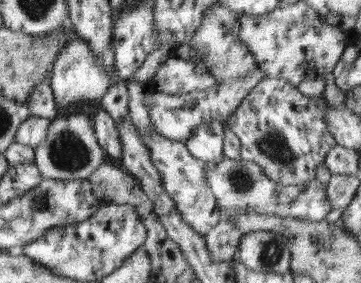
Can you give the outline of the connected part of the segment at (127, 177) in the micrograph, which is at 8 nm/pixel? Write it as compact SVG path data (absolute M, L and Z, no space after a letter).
M102 163L88 178L94 196L107 204L130 204L135 207L148 202L139 181L123 168Z

